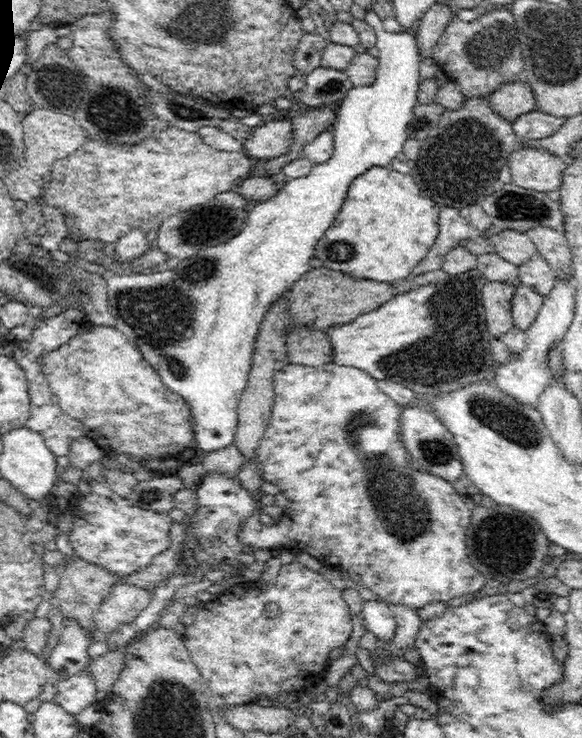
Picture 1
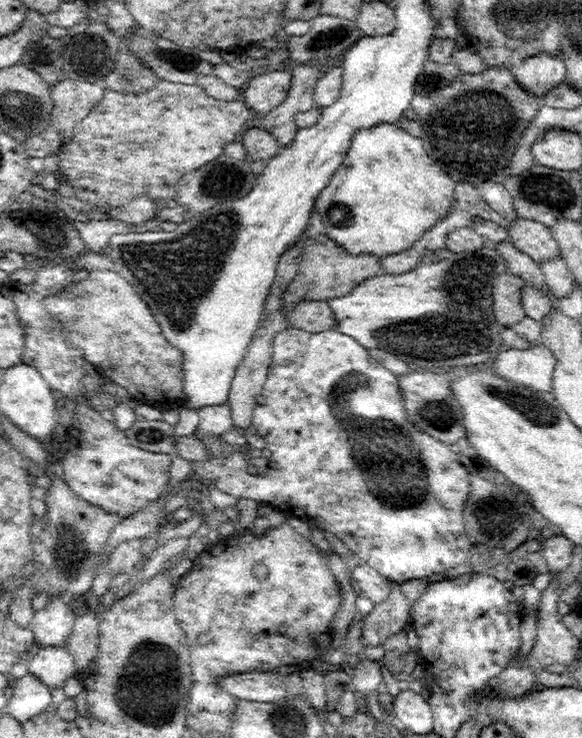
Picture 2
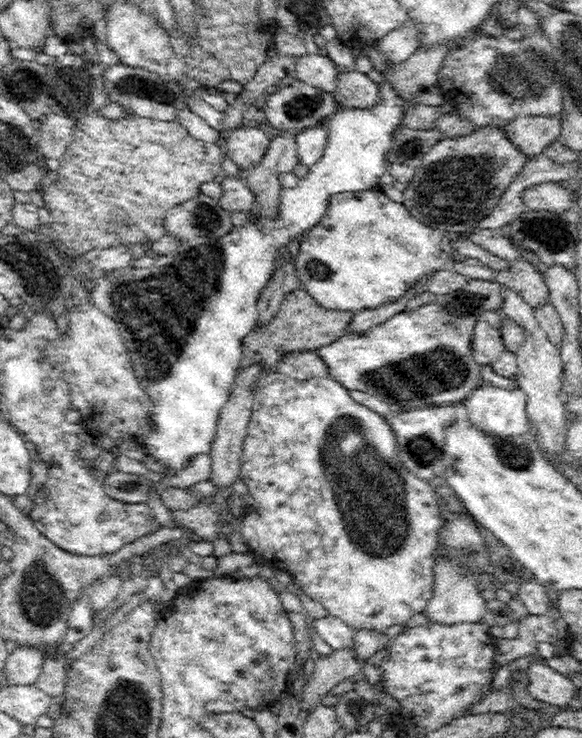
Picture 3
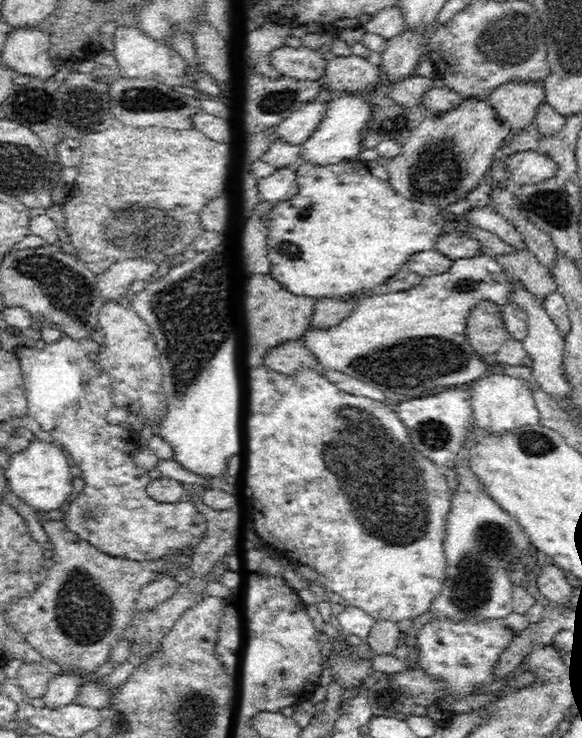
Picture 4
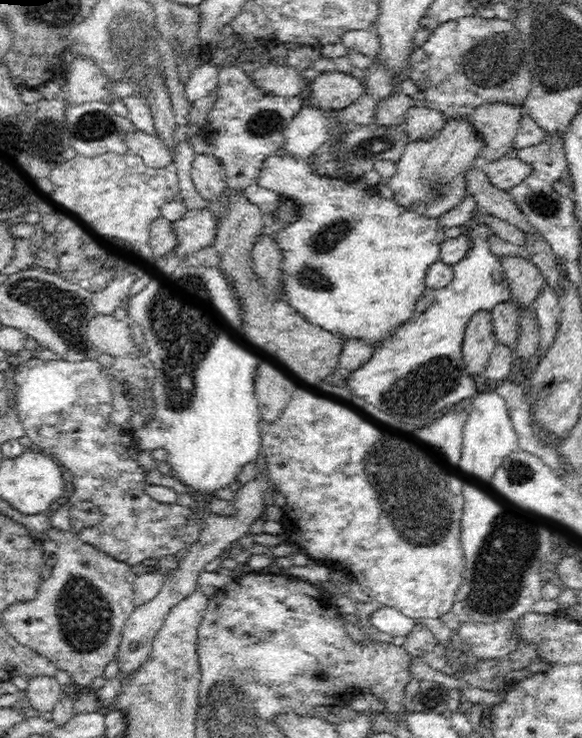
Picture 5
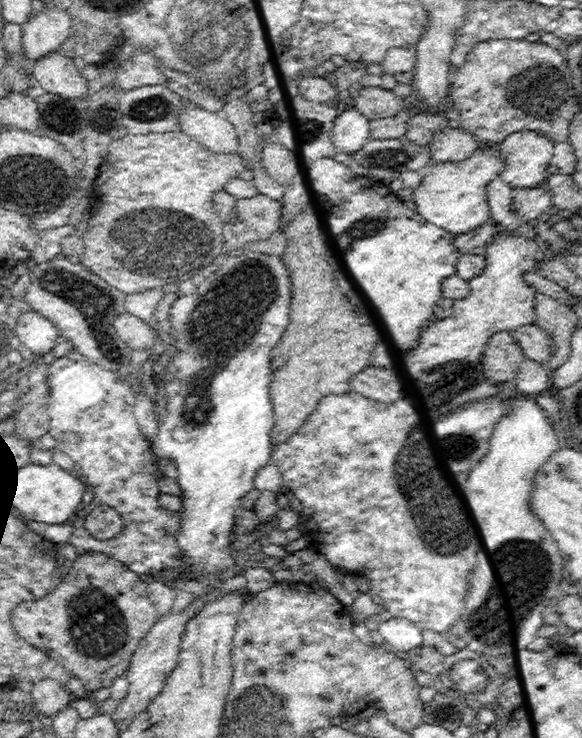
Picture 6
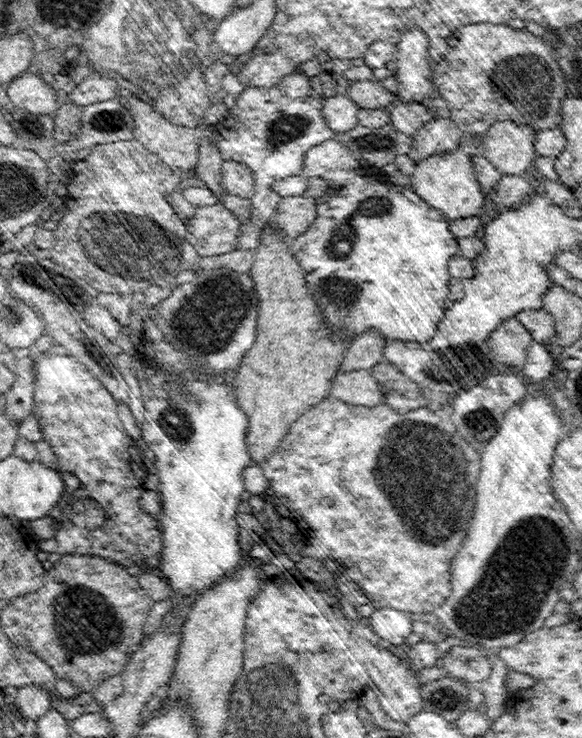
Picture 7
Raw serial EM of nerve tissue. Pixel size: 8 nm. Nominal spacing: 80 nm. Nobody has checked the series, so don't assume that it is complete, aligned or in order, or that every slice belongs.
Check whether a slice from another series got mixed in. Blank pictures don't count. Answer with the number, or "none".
none

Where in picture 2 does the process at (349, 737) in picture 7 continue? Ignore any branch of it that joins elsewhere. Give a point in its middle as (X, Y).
(266, 687)

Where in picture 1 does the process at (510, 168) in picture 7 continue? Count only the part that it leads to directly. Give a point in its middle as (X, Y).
(510, 100)

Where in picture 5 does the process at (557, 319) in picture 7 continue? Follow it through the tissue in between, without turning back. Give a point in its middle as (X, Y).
(525, 283)

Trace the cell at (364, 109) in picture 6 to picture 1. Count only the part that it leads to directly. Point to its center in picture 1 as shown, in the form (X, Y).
(363, 70)

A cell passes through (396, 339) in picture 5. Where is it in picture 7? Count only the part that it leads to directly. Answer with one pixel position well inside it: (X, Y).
(512, 276)

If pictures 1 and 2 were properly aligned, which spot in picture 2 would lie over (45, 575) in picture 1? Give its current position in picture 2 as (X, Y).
(43, 520)

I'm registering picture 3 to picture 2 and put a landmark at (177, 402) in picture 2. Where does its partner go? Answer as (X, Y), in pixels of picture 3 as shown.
(157, 450)

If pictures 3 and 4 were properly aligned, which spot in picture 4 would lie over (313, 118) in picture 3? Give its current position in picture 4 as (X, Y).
(297, 105)

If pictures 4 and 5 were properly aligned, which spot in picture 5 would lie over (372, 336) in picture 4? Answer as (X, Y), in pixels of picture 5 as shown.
(398, 365)

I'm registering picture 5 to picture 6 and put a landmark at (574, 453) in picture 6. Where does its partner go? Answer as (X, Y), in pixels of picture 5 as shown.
(531, 457)

